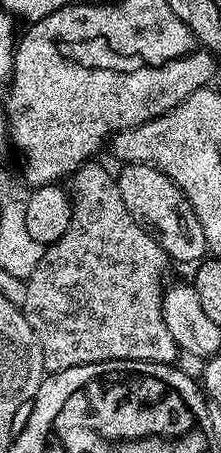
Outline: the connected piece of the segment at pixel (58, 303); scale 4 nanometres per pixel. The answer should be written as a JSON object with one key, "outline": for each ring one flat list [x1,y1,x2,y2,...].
{"outline":[[97,160,79,167,68,179,67,189,73,199,71,224,59,240,45,247,38,267,25,283,23,309,35,336,39,336,46,371,58,374,67,368,107,360,176,363,179,351,163,318,165,273,171,267,169,253,127,212,114,171,100,166]]}

